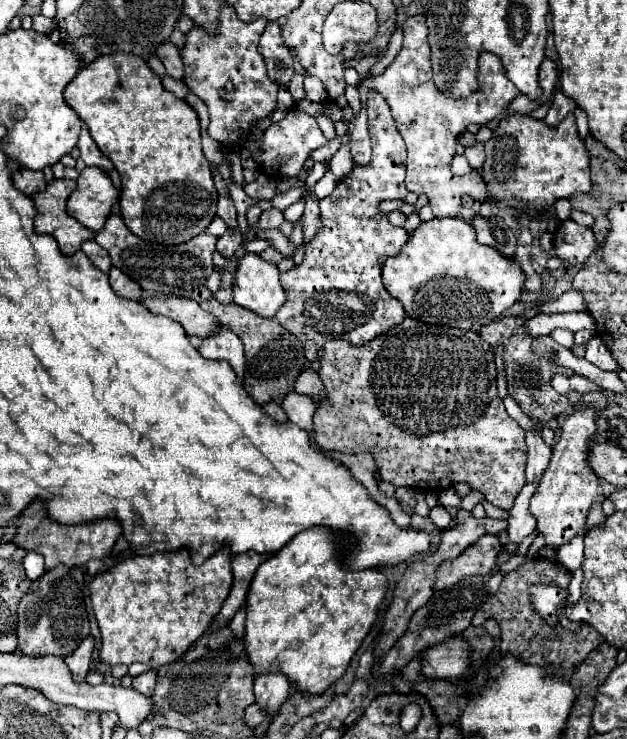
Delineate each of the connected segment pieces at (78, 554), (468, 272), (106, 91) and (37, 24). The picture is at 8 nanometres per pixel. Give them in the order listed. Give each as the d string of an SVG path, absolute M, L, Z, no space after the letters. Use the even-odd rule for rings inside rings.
M34 503L30 507L24 509L20 521L16 523L18 531L16 535L10 539L10 543L26 549L26 551L34 551L40 553L46 559L46 571L56 569L58 565L68 565L68 567L86 567L86 563L90 559L102 559L106 555L110 555L112 545L116 543L116 539L122 533L122 527L116 519L100 519L94 521L90 525L82 523L82 525L60 525L52 519L48 519L46 515L46 507L42 507L42 503Z
M446 217L418 225L402 251L382 265L382 283L398 299L406 317L456 329L478 329L510 309L522 293L520 267L476 241L474 227L462 219Z
M102 55L74 77L64 91L66 103L86 123L98 149L114 163L120 175L120 213L132 233L160 245L180 245L206 231L216 217L218 191L212 181L210 163L200 145L200 123L196 111L162 87L158 75L136 55Z
M36 15L36 17L32 17L32 21L34 21L32 29L38 33L44 33L44 35L50 35L56 27L56 19L48 19L44 15Z

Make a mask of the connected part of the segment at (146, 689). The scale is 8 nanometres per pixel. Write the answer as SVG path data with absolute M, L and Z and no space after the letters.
M148 669L142 675L138 675L138 677L132 679L132 689L140 691L142 695L150 695L152 689L154 689L154 685L156 685L156 671L154 669Z

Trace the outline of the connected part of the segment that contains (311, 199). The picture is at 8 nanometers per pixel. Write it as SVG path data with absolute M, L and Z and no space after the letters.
M312 193L306 195L306 209L304 209L298 225L304 231L304 243L312 241L312 237L316 237L316 233L320 231L320 207Z

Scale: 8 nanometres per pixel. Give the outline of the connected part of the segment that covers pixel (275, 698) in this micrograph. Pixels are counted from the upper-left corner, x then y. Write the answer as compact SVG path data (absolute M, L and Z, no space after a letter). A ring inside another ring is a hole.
M282 673L258 675L254 679L256 705L260 705L260 709L264 709L264 713L272 713L272 717L280 715L280 709L282 709L284 701L288 699L288 693L290 693L290 687Z

